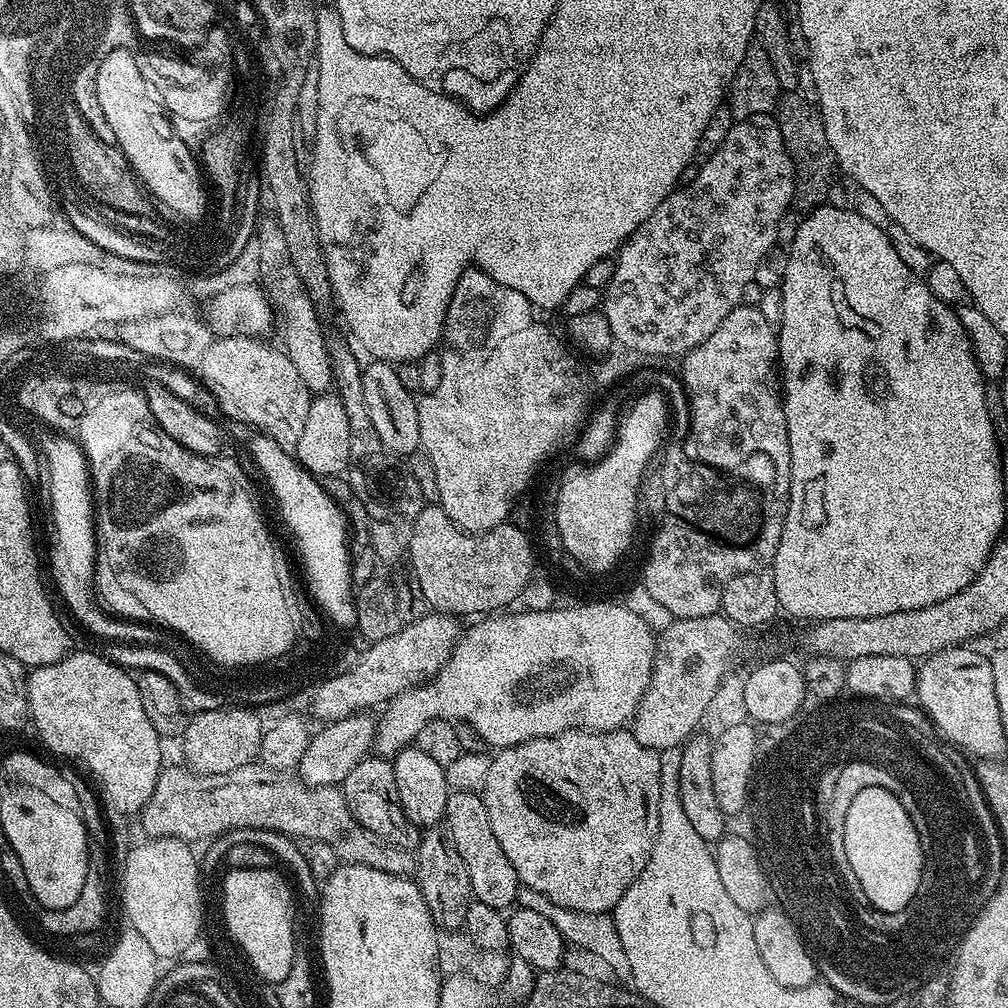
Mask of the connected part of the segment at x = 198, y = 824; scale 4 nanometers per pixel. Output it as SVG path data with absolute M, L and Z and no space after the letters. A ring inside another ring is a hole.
M253 762L242 766L238 770L230 770L230 774L206 774L205 776L199 776L198 773L189 770L187 767L179 766L180 768L168 768L165 767L161 771L158 782L154 786L154 794L150 794L150 802L146 802L146 806L138 814L138 817L148 825L148 831L158 832L163 837L177 837L180 840L187 840L189 842L194 840L209 840L222 835L226 831L232 831L235 828L261 828L262 830L276 831L276 826L290 826L292 830L292 837L299 838L301 834L312 834L312 840L318 842L326 842L334 850L334 854L340 857L341 861L346 864L357 864L358 866L370 866L374 870L382 870L382 874L394 874L395 876L406 876L409 878L416 875L416 858L415 855L409 849L399 848L394 846L390 842L386 842L382 838L378 838L378 834L370 834L370 830L366 830L366 826L362 826L358 821L350 814L350 810L346 806L346 798L343 791L339 787L333 786L327 788L326 786L310 786L309 784L301 782L291 771L279 772L273 768L267 768L266 765Z

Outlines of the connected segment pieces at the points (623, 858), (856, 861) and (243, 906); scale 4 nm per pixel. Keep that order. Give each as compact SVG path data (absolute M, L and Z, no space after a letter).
M572 728L569 732L563 732L557 736L534 738L509 748L499 749L495 755L490 759L490 774L486 774L482 795L486 814L490 814L490 830L494 830L494 838L498 838L498 846L502 846L502 854L510 858L510 866L514 866L521 885L533 887L551 902L557 903L558 906L568 907L570 910L611 913L618 898L622 898L622 894L626 894L628 887L640 877L640 871L644 869L654 850L654 842L658 834L660 753L655 752L653 748L642 746L628 730L585 732Z
M884 788L862 790L846 810L844 832L846 858L864 896L880 912L900 912L911 905L923 872L923 850L910 814Z
M236 868L222 882L222 889L227 899L231 930L255 960L256 968L273 986L284 982L298 956L296 924L292 921L292 892L287 882L268 868Z

